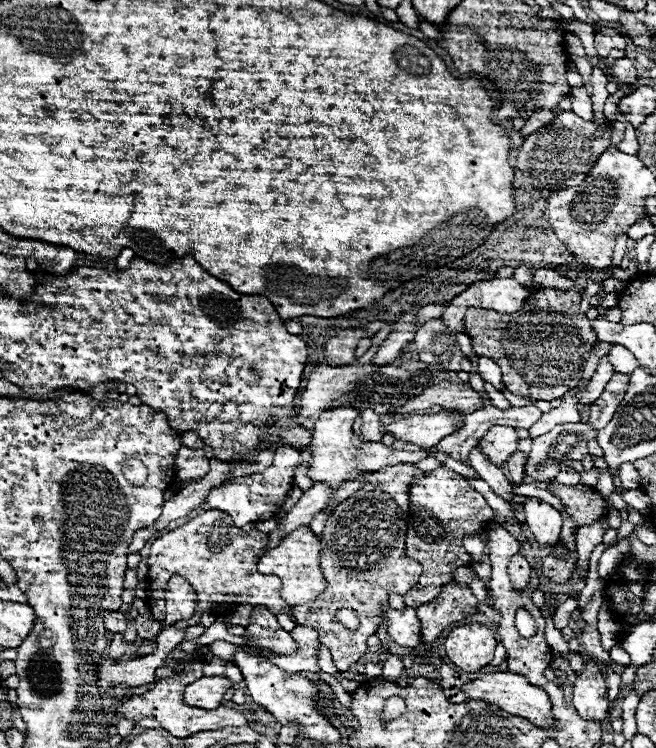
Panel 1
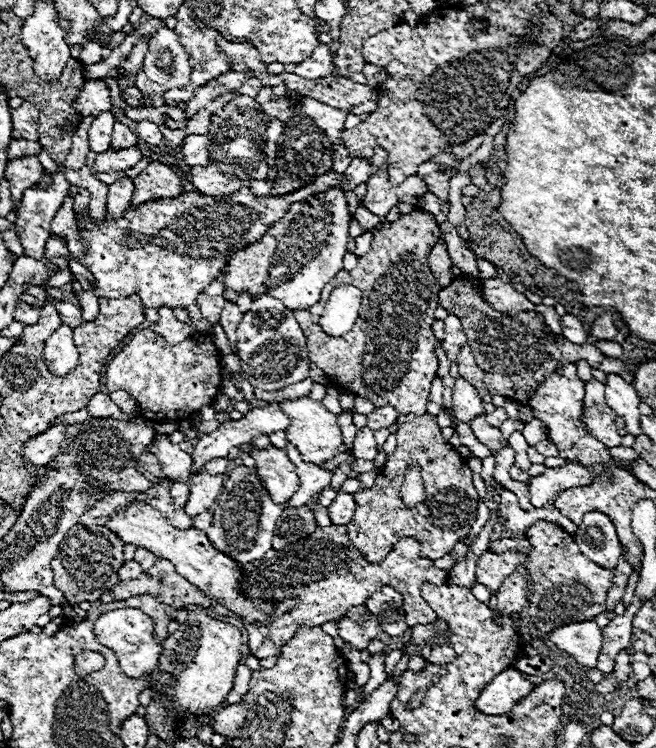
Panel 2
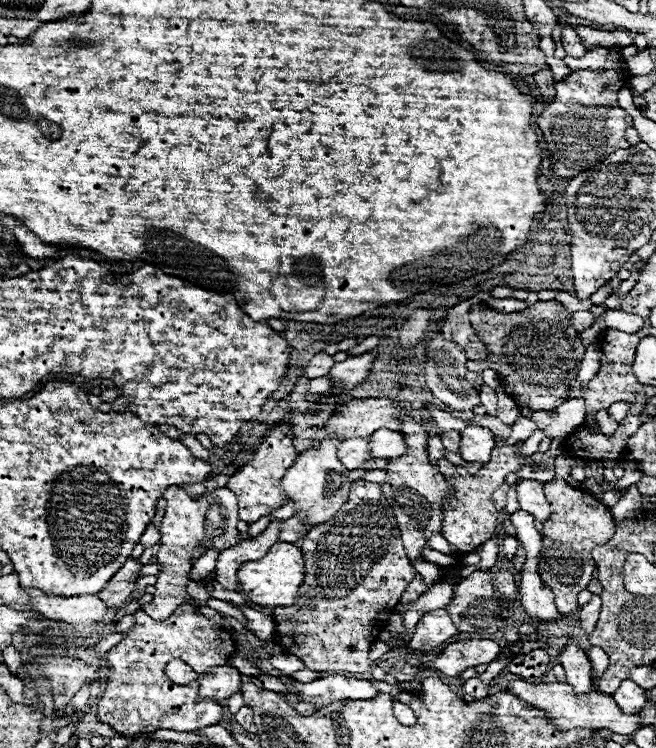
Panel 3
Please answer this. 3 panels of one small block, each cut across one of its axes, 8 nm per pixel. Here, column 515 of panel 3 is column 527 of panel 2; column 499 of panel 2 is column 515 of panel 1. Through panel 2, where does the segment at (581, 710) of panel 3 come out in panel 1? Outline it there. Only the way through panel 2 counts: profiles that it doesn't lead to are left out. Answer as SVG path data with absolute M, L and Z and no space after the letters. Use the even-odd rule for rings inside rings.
M492 672L492 674L484 674L468 684L462 686L462 692L470 698L470 700L484 700L488 704L494 704L498 708L502 708L504 712L510 712L514 716L522 716L522 718L528 718L532 724L540 726L540 728L550 728L554 722L552 722L552 704L550 704L550 698L548 694L538 688L538 686L532 686L524 676L518 676L518 674L512 674L512 672Z

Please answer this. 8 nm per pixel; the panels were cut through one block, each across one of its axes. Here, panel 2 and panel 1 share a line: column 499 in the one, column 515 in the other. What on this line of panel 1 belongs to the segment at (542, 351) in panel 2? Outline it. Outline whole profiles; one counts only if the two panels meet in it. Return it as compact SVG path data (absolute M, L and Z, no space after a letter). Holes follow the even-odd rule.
M580 270L574 282L576 284L570 290L538 288L530 292L522 308L512 314L468 308L464 324L472 336L474 350L478 356L492 358L500 366L508 392L550 402L564 396L580 382L590 348L596 342L596 332L592 332L588 318L580 312L580 290L594 282L592 270Z

